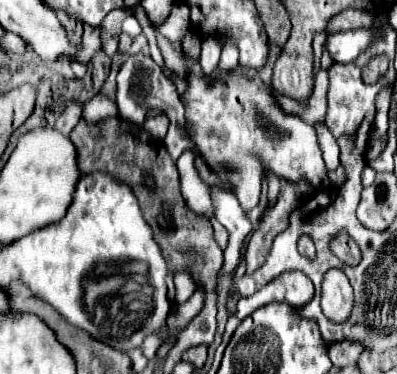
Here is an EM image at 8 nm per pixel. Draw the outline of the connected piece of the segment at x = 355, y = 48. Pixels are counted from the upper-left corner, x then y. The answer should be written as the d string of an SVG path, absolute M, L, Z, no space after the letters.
M362 28L362 30L350 30L350 32L328 32L326 34L326 50L332 58L332 62L338 64L348 64L358 58L366 46L370 46L370 38L374 38L372 28Z

